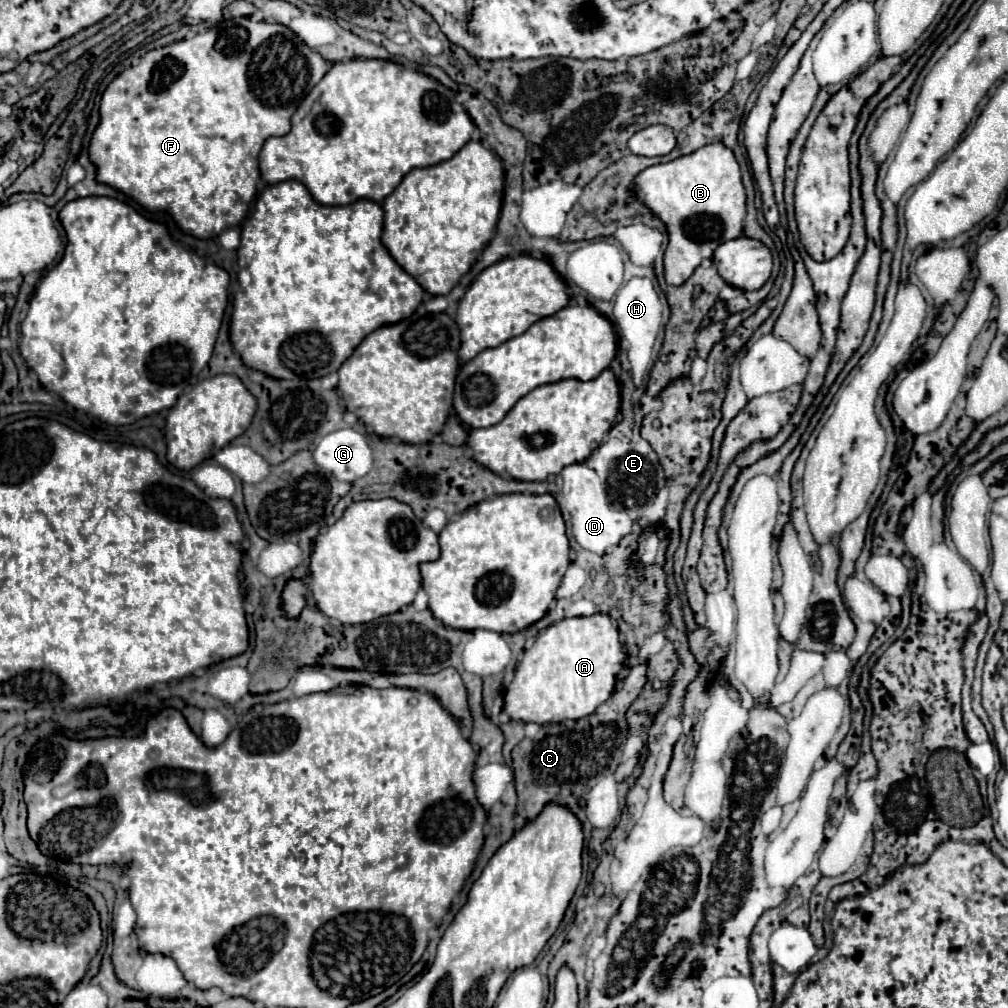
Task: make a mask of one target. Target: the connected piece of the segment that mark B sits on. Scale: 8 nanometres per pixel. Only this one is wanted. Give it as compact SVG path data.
M706 144L692 154L680 156L672 162L648 166L634 178L634 196L650 208L650 212L660 218L666 226L668 232L668 246L664 252L664 278L672 286L684 284L694 268L706 260L712 258L714 250L732 238L738 238L742 234L744 226L744 216L746 216L746 190L742 186L742 176L740 176L740 166L732 154L730 148L724 144Z

